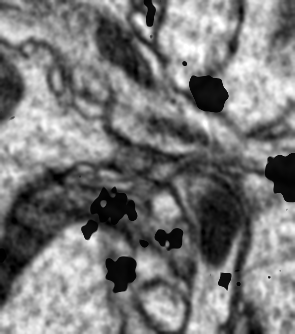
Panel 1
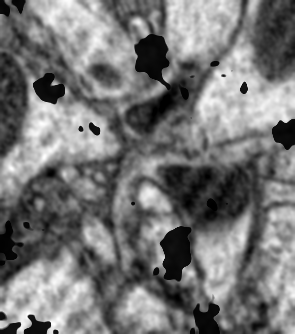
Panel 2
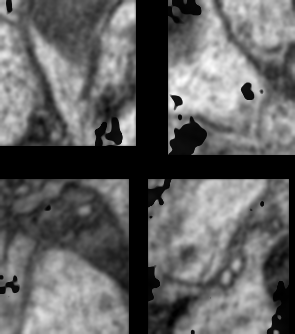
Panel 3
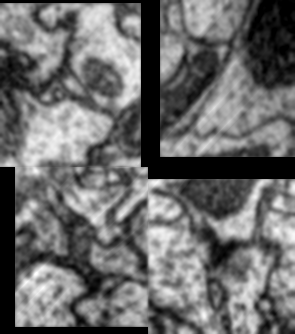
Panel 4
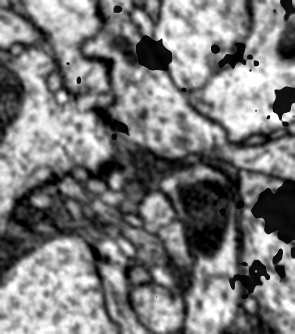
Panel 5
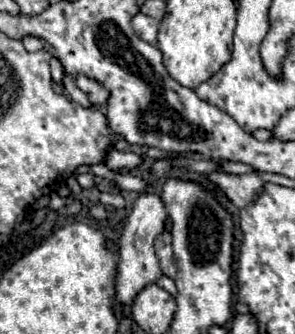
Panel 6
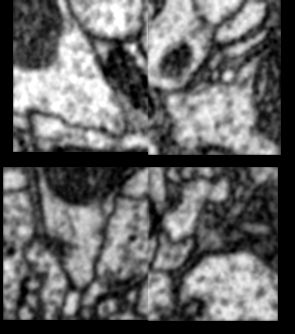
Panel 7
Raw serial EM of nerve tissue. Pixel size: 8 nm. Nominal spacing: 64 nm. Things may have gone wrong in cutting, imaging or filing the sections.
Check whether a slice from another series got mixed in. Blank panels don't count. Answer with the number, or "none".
none

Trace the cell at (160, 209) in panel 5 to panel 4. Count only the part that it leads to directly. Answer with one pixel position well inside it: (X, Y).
(154, 207)

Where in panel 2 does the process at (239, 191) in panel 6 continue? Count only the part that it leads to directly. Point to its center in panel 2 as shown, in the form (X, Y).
(276, 192)

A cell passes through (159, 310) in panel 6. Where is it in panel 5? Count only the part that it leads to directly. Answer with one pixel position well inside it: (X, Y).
(160, 309)

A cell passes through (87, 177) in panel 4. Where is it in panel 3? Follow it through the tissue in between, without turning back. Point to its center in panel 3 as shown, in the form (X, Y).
(31, 203)

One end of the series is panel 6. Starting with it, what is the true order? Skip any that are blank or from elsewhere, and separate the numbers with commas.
6, 1, 5, 3, 2, 7, 4

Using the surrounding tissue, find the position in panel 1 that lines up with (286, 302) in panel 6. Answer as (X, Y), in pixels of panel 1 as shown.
(277, 300)

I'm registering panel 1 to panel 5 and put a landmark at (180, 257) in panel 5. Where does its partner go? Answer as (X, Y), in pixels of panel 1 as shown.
(185, 257)

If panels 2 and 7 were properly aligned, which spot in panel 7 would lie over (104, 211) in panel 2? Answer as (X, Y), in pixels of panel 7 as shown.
(172, 197)

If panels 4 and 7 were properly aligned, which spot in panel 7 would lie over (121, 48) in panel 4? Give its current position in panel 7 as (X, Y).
(157, 36)

